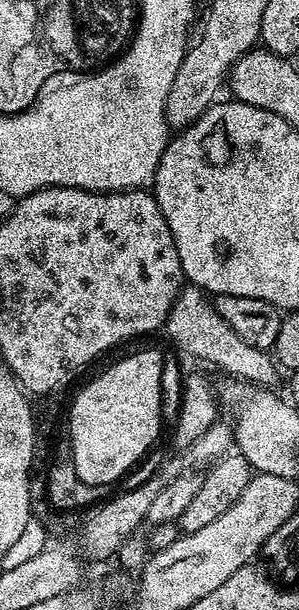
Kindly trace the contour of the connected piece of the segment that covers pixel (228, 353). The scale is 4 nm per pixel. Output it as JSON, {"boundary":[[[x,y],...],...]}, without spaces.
{"boundary":[[[187,285],[178,294],[177,300],[166,317],[164,334],[167,334],[180,349],[202,362],[212,362],[218,369],[223,370],[234,380],[241,380],[247,384],[253,384],[259,388],[270,388],[275,384],[279,367],[275,359],[267,351],[260,348],[252,348],[252,344],[240,340],[235,330],[216,312],[213,301],[206,291],[199,290],[197,286]]]}

